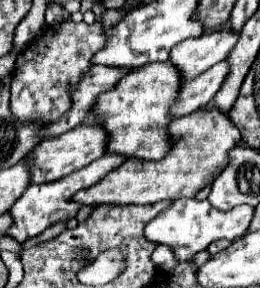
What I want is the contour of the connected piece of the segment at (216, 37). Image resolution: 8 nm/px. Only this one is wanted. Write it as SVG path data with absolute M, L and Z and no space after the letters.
M216 30L202 34L200 38L190 38L176 48L172 48L168 62L178 70L182 80L192 80L216 62L226 60L228 52L236 44L238 34L232 30Z

